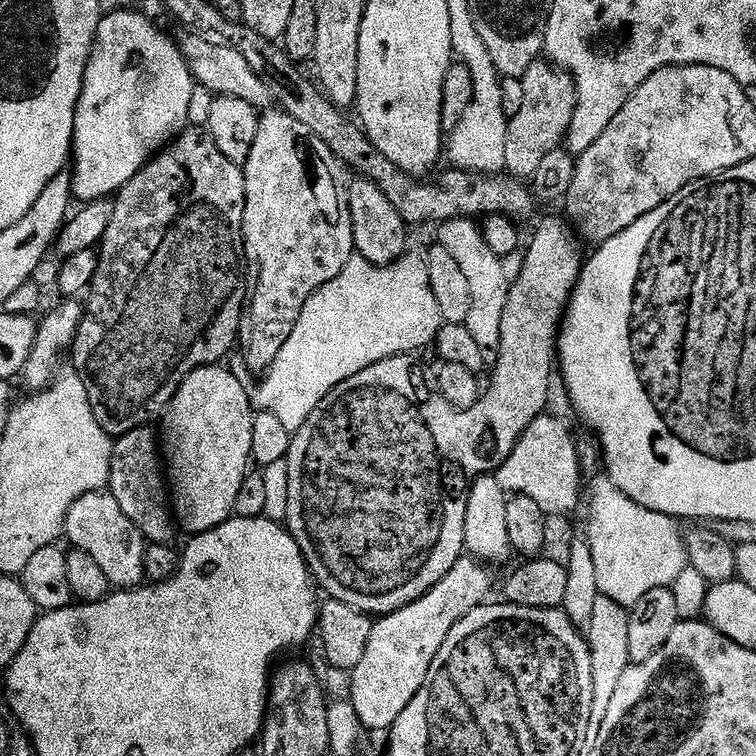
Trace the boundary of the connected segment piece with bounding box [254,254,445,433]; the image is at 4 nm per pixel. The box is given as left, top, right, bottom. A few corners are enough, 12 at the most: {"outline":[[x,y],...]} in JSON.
{"outline":[[423,255],[350,262],[254,392],[292,433],[346,378],[431,349]]}

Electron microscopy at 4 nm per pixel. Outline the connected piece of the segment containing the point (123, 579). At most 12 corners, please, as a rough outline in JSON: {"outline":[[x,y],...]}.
{"outline":[[111,492],[78,498],[64,536],[113,589],[145,583],[144,535]]}

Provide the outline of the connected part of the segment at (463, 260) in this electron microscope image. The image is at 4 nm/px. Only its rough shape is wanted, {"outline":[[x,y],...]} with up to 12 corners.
{"outline":[[475,219],[439,225],[470,285],[467,326],[500,351],[509,282]]}

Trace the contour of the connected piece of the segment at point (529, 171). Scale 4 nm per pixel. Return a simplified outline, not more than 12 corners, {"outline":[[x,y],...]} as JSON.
{"outline":[[531,64],[506,130],[507,175],[532,178],[565,143],[575,95]]}

